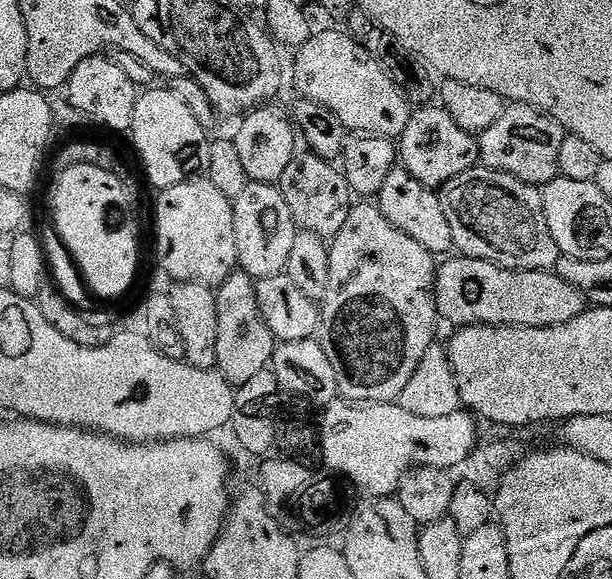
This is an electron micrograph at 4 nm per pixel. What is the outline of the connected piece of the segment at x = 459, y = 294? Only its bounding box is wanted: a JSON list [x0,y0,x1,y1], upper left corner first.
[435,258,585,328]

